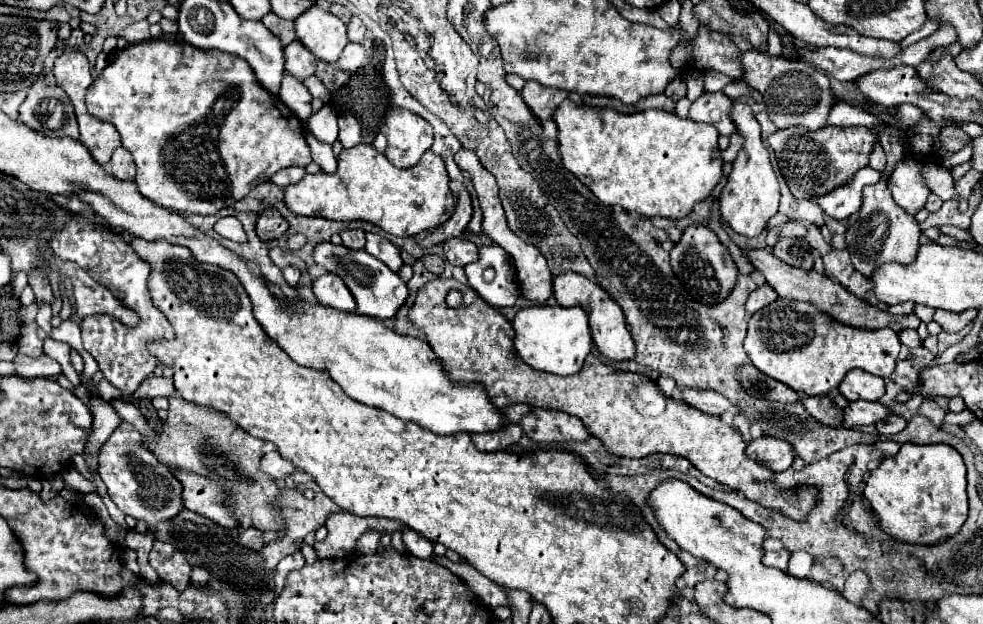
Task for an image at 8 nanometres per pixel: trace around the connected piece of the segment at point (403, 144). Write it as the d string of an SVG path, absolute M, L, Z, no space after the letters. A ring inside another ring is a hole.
M401 107L389 109L381 131L387 137L385 155L395 167L413 167L433 143L433 127Z

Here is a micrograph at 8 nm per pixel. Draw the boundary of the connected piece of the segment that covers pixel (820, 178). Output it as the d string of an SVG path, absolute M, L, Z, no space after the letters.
M789 127L771 133L767 143L775 151L779 169L791 193L797 199L811 199L849 183L859 169L867 167L877 137L867 127L823 127L817 131Z

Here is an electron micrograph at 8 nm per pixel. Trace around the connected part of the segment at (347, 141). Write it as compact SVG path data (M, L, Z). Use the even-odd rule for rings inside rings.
M353 115L339 117L339 141L343 147L355 147L361 141L361 127Z

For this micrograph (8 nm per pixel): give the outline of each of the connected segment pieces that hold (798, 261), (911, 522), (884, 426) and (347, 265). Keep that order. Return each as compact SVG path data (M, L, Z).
M781 239L773 247L773 255L797 269L813 269L813 247L805 239Z
M901 445L901 451L893 457L885 457L881 465L871 471L863 495L869 499L873 513L879 517L879 523L887 535L897 541L913 545L933 545L943 537L953 537L959 533L963 521L967 519L967 481L965 481L965 463L961 455L947 445Z
M893 413L887 415L883 421L875 423L879 435L895 435L895 433L903 431L905 425L907 425L907 421L903 417L899 417L899 415L893 415Z
M319 243L313 251L313 259L317 261L317 265L325 267L329 273L335 273L345 281L345 285L351 289L357 301L357 311L361 315L377 317L377 319L393 319L409 295L409 289L399 279L399 275L391 273L387 265L371 257L367 251L351 251L345 245Z

